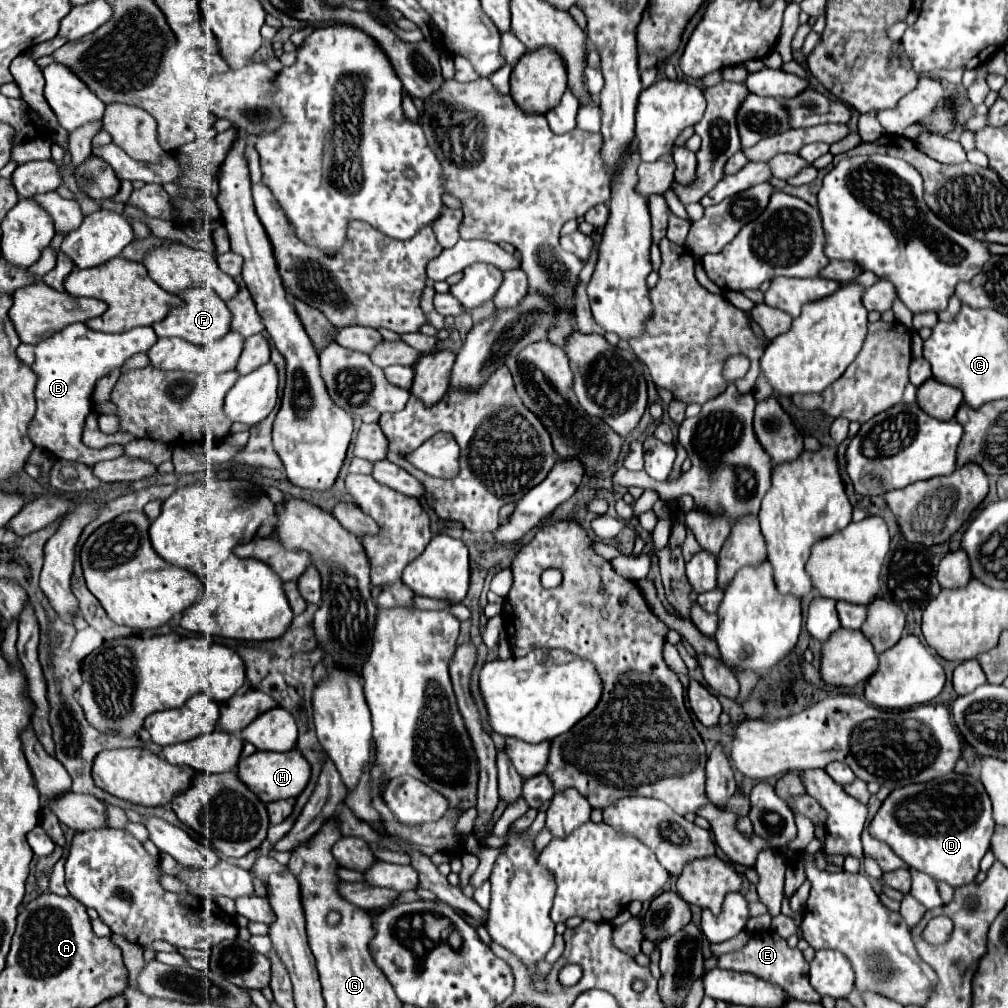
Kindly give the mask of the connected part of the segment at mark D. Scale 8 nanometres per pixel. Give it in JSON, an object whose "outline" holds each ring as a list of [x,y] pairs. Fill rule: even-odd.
{"outline":[[[946,774],[930,784],[914,784],[890,792],[868,830],[874,838],[886,842],[910,868],[958,888],[976,878],[980,860],[990,848],[994,834],[992,804],[980,778]]]}

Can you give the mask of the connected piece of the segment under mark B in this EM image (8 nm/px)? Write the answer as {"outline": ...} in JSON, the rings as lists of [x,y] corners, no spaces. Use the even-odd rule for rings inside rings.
{"outline":[[[78,322],[78,324],[70,324],[66,330],[54,334],[54,336],[38,342],[34,346],[36,360],[32,364],[32,370],[38,378],[38,382],[36,382],[36,414],[34,414],[34,420],[30,422],[30,430],[28,430],[30,440],[34,442],[34,446],[48,450],[56,458],[82,462],[86,466],[94,466],[96,462],[118,458],[122,454],[122,448],[118,448],[118,444],[106,446],[102,450],[94,450],[94,448],[88,448],[88,446],[82,444],[84,420],[92,412],[92,390],[94,390],[94,386],[100,378],[104,378],[110,372],[114,372],[116,368],[120,368],[134,354],[148,352],[154,346],[156,340],[158,340],[158,336],[154,334],[152,328],[132,328],[132,330],[122,332],[122,334],[106,334],[106,332],[90,330],[86,324]]]}

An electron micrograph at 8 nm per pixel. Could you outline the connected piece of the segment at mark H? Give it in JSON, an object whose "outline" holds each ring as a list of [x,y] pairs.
{"outline":[[[292,748],[288,752],[254,752],[252,756],[240,760],[238,778],[248,788],[252,788],[252,792],[258,792],[258,796],[262,796],[262,802],[296,798],[310,780],[310,764],[302,752],[298,752],[298,748]]]}

